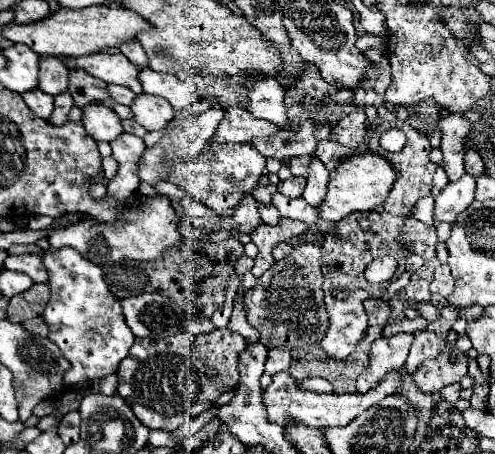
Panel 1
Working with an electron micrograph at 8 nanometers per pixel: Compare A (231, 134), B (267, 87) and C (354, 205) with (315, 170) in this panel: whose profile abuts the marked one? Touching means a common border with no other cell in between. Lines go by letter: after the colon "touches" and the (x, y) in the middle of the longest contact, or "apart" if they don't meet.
A: apart
B: apart
C: touches (326, 190)

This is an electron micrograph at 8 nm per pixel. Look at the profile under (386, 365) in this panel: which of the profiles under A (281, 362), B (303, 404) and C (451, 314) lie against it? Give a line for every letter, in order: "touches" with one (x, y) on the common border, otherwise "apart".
A: apart
B: touches (379, 382)
C: touches (408, 354)

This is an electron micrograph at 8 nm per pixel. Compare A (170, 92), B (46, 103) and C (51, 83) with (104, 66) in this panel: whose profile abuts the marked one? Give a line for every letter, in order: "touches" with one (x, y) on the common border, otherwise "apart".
A: touches (139, 81)
B: apart
C: touches (64, 63)

